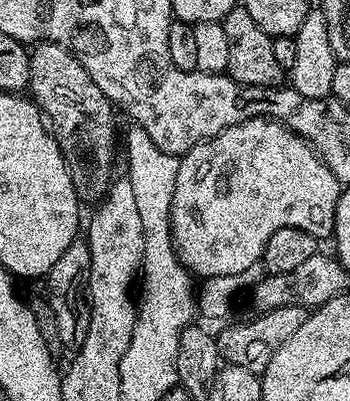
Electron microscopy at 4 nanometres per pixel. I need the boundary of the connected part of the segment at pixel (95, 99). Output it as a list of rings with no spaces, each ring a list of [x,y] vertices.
[[[41,42],[35,45],[28,61],[32,71],[31,99],[56,137],[77,196],[84,202],[103,200],[114,176],[112,163],[116,160],[116,150],[118,154],[117,113],[112,101],[106,98],[106,94],[102,94],[76,55],[60,44]]]

